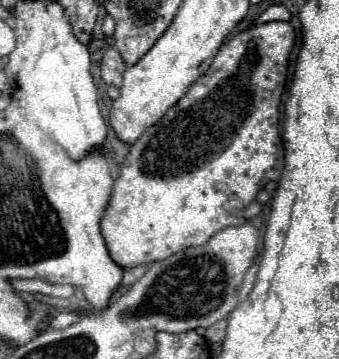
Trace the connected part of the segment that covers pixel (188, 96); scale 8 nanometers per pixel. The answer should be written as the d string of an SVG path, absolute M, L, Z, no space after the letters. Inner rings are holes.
M271 21L237 33L219 49L209 70L187 89L183 99L133 143L101 221L101 233L115 263L129 269L171 257L187 247L205 245L217 231L241 225L243 219L233 217L233 211L245 209L267 181L281 177L285 155L279 137L279 103L293 43L295 29L285 21ZM251 47L259 57L259 65L255 63L257 57L247 53Z

